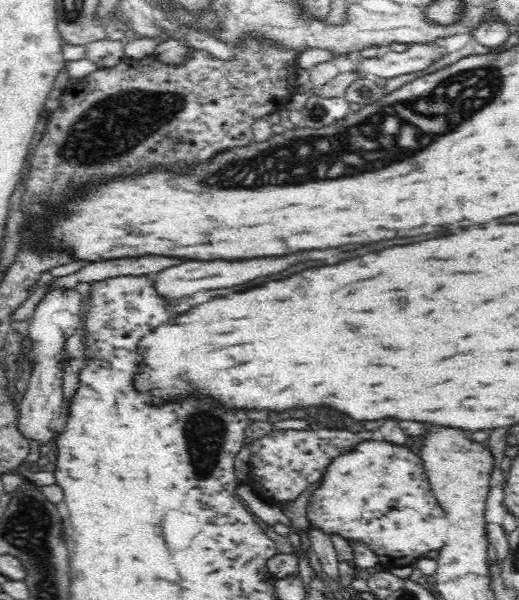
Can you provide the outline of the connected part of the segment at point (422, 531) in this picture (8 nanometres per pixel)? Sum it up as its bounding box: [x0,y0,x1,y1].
[304,441,449,569]

